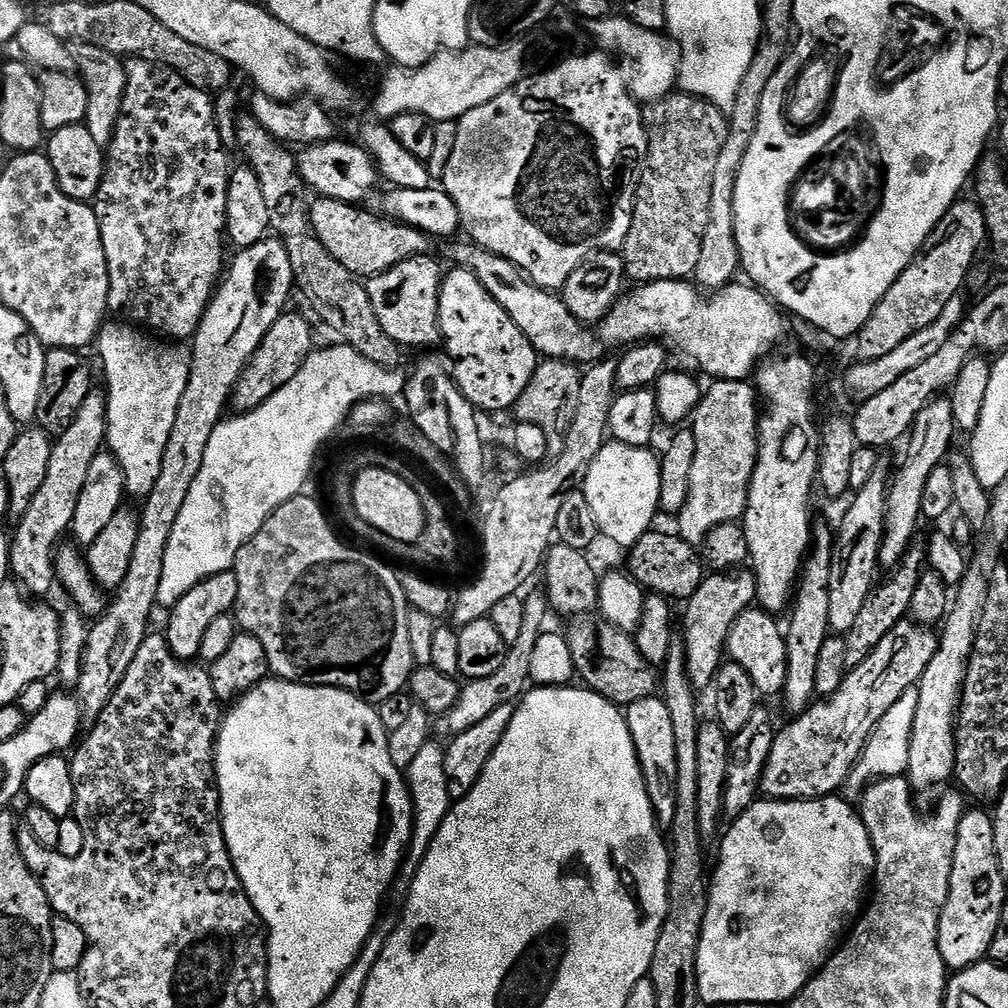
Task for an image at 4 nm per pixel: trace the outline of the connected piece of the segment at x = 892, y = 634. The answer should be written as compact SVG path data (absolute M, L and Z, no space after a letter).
M908 618L894 626L873 653L860 666L849 671L834 695L813 703L793 719L796 720L793 724L777 731L766 770L762 774L761 793L774 800L821 800L823 796L839 793L847 785L848 776L860 761L868 739L876 724L882 722L886 710L890 710L890 706L894 706L894 702L898 702L898 698L902 698L906 690L919 685L926 666L930 666L930 658L934 658L934 650L938 650L939 641L939 635L931 627Z

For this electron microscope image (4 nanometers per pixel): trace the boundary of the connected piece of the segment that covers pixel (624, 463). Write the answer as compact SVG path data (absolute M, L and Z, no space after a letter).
M605 442L602 450L598 450L598 458L590 462L590 470L586 474L582 490L586 494L586 502L590 502L590 510L594 510L594 518L598 522L603 539L631 546L653 527L652 519L660 512L660 456L652 451L651 447L639 448Z

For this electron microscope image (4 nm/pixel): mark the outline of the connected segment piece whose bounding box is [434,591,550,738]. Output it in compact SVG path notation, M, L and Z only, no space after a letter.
M543 591L527 593L524 605L526 606L526 619L522 622L522 634L518 634L518 642L509 647L506 662L487 678L474 678L461 687L458 702L444 716L435 721L436 736L438 734L448 736L447 738L455 738L466 734L466 730L478 726L478 722L483 722L488 715L502 710L502 706L515 705L529 691L532 680L530 662L534 655L534 646L545 631L544 619L550 616L550 605Z

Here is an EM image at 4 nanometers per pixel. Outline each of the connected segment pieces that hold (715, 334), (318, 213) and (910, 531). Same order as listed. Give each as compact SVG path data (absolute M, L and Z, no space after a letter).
M471 242L463 243L456 248L455 263L476 275L478 282L482 282L484 289L504 307L506 314L510 314L510 318L518 326L518 330L522 330L522 334L526 334L532 347L544 358L571 360L577 366L591 366L605 355L604 344L608 348L621 347L620 349L623 349L625 346L635 346L641 342L664 341L673 349L675 349L674 347L681 348L706 375L712 376L708 378L713 381L747 381L755 373L760 361L769 355L770 350L775 349L772 347L783 338L784 332L786 336L786 320L784 324L783 318L785 319L785 317L782 315L781 309L755 286L733 282L727 288L721 288L708 295L701 291L695 283L688 280L656 280L652 284L639 285L635 289L637 292L630 293L631 291L629 291L627 294L621 295L616 305L598 325L600 341L592 333L595 331L586 326L584 321L579 320L555 291L533 284L520 269L501 256L487 252L485 248L477 248Z
M323 198L317 199L310 208L312 225L322 246L326 246L326 250L330 250L330 254L356 277L371 278L398 266L398 262L429 255L430 238L422 230L364 210L355 204Z
M951 399L931 400L914 422L907 441L908 453L904 456L904 466L897 476L895 473L888 491L888 513L884 519L884 541L880 547L880 563L885 569L895 569L909 548L913 547L916 527L922 524L924 515L922 494L926 490L926 482L929 481L930 474L934 474L934 470L947 461L955 436L958 436L958 429L954 422Z

